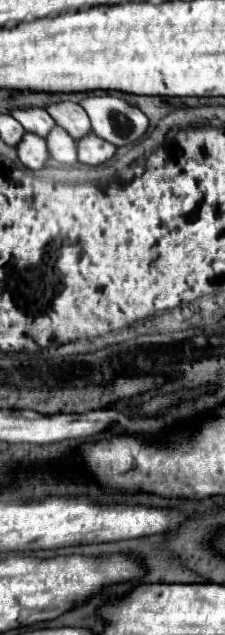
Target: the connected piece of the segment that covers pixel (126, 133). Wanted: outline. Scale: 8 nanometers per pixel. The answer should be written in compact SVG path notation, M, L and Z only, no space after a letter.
M90 96L78 104L88 114L92 132L114 146L130 146L148 130L148 118L116 96Z

